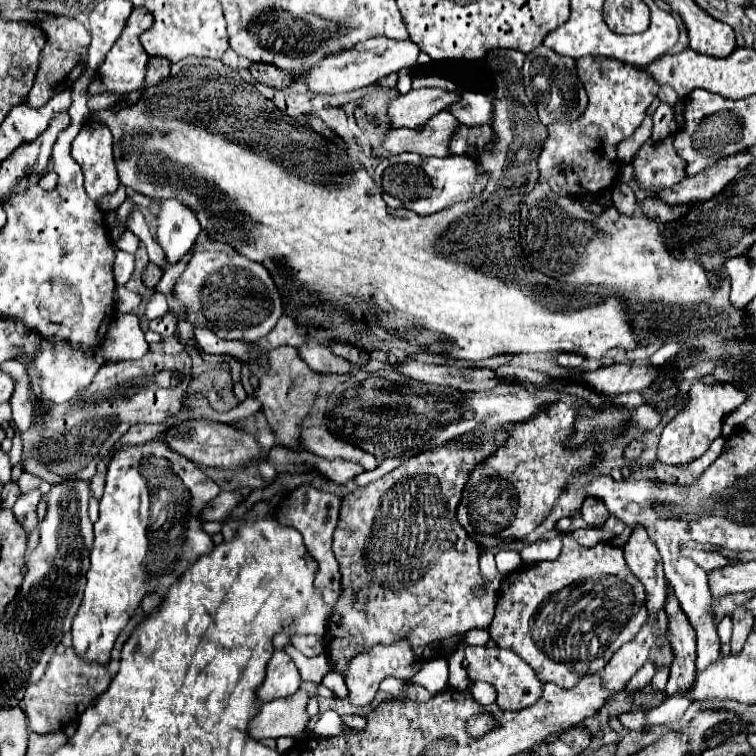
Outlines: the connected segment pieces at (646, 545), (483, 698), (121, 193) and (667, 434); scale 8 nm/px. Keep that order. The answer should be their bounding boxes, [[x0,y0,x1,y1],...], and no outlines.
[[622,528,666,648],[468,682,496,704],[98,184,128,210],[658,382,746,466]]

